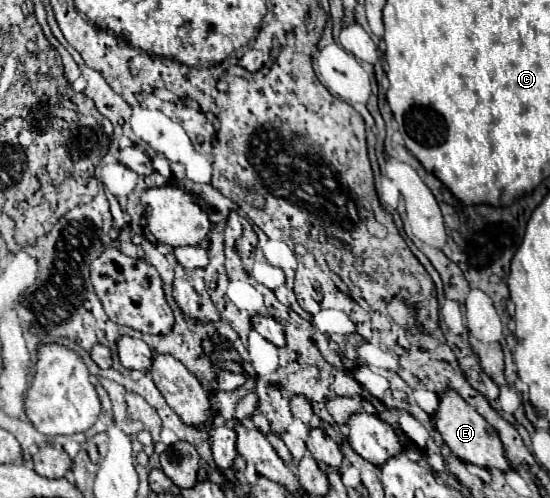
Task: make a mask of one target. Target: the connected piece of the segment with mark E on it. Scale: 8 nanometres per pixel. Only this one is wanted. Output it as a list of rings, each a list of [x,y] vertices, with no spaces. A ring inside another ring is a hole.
[[[448,388],[440,394],[440,404],[434,412],[434,422],[436,422],[436,430],[440,432],[444,444],[450,448],[452,454],[462,458],[464,462],[470,462],[470,464],[476,464],[488,470],[490,468],[498,468],[502,472],[510,470],[510,464],[504,456],[504,448],[502,448],[502,442],[496,430],[470,404],[466,404],[454,390]]]

